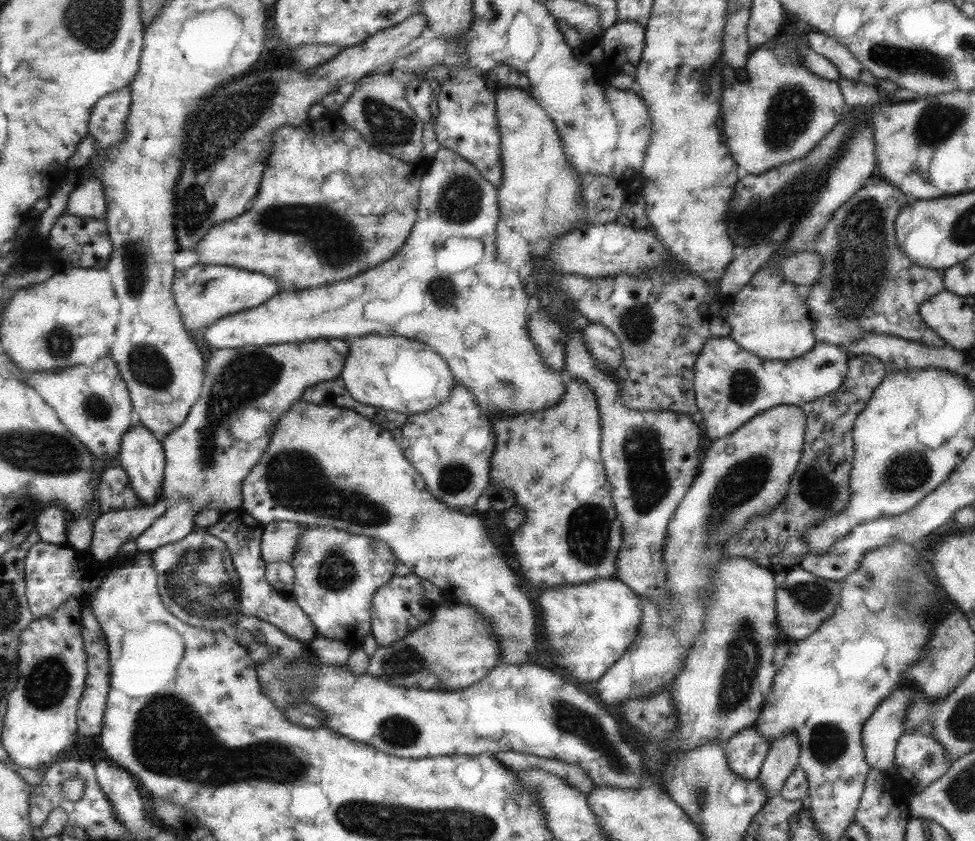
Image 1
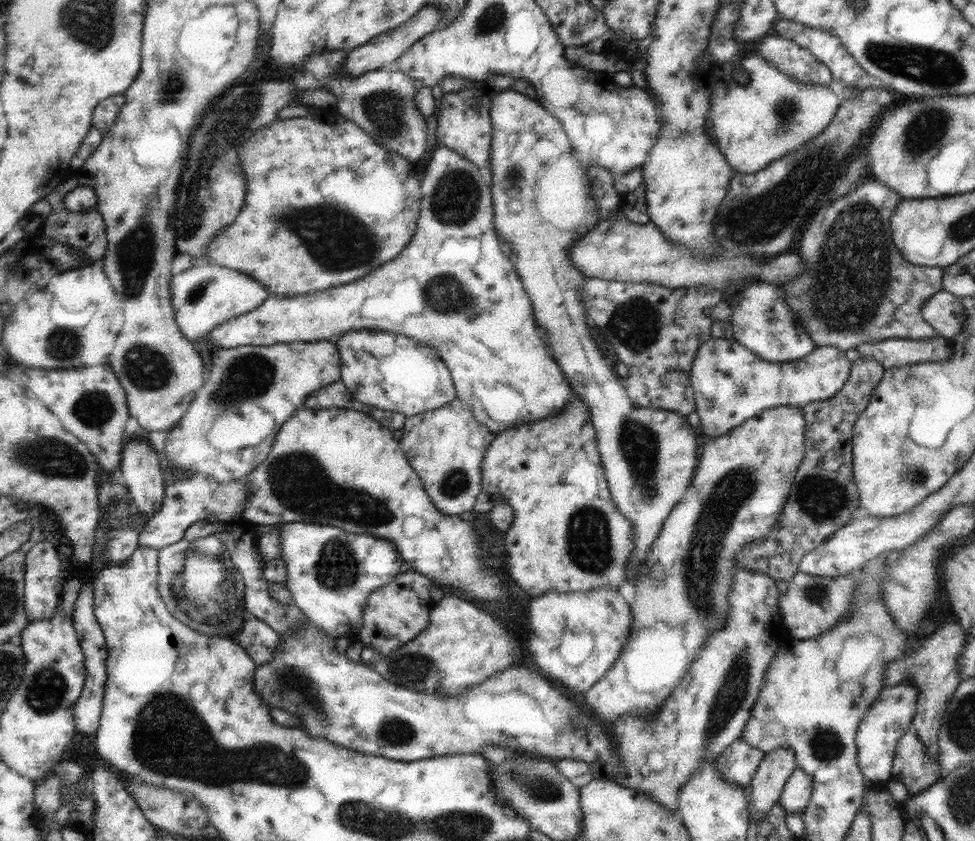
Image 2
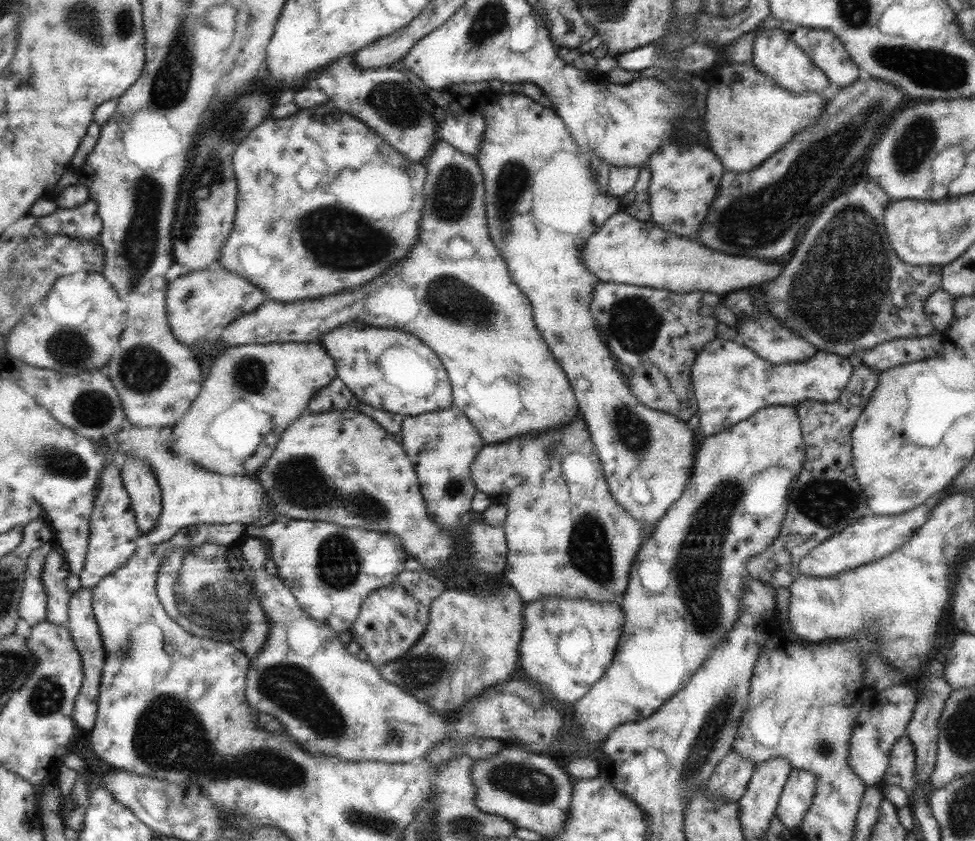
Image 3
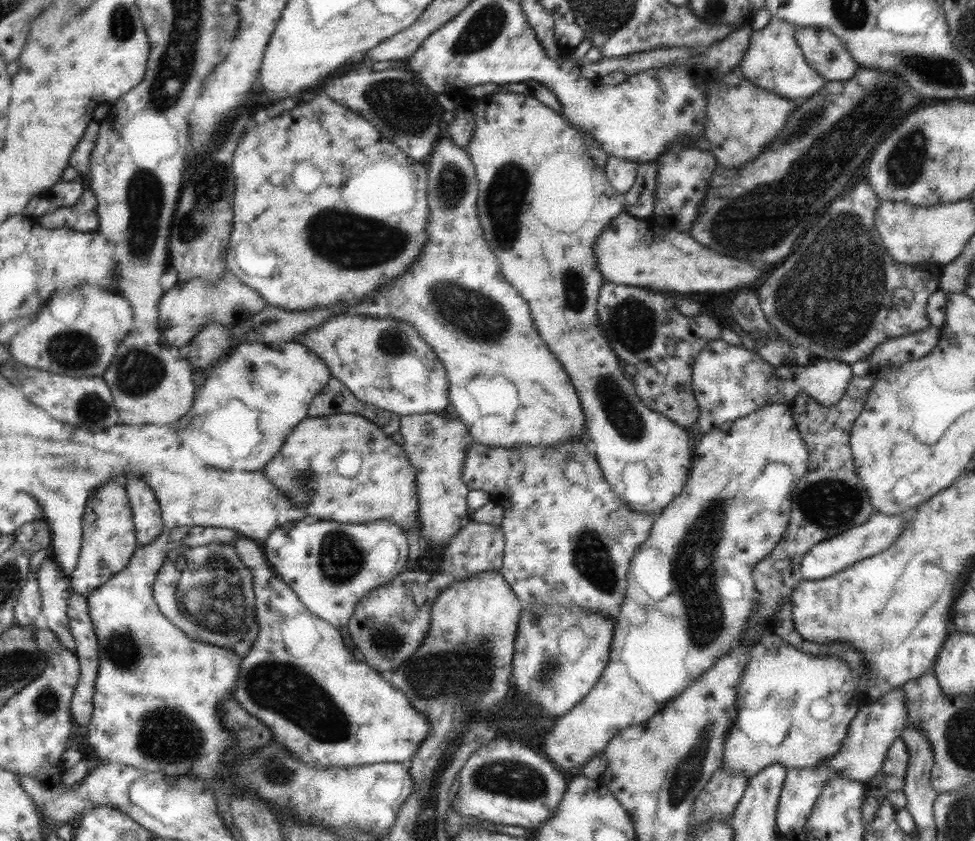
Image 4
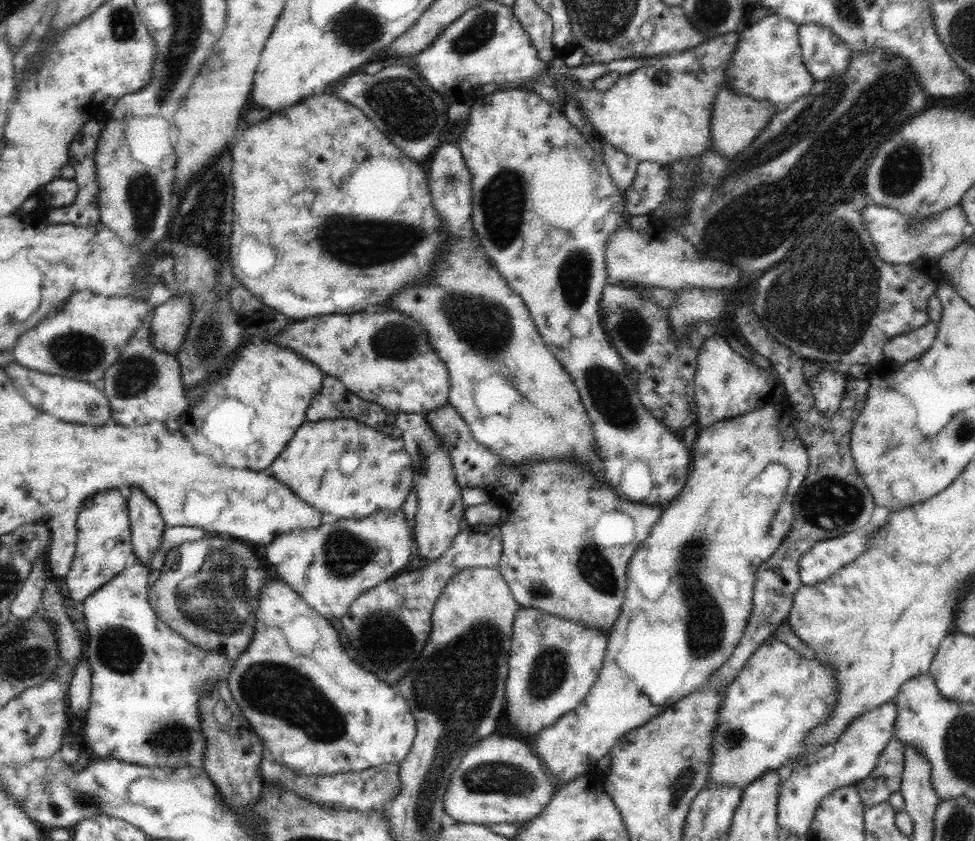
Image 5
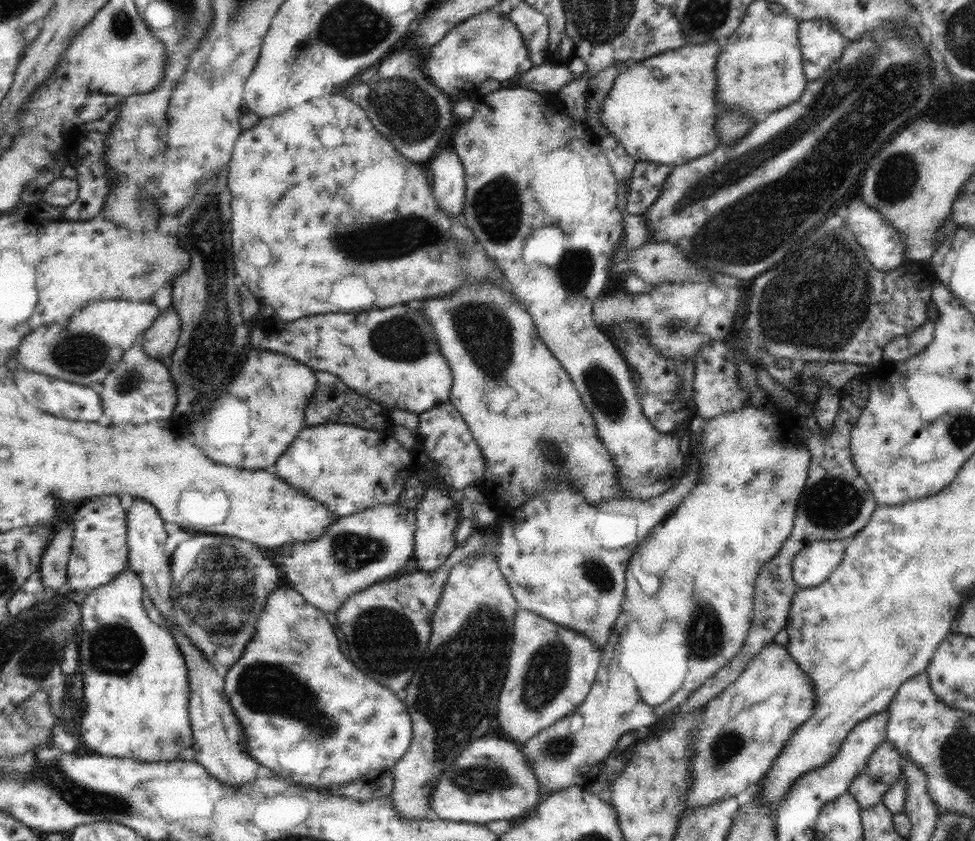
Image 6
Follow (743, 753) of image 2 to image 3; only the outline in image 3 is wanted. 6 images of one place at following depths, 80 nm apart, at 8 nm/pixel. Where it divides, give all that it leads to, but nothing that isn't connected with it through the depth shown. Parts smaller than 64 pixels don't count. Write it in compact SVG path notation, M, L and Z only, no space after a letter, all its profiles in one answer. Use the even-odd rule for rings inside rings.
M730 750L707 780L707 792L711 798L723 797L723 800L737 802L745 793L756 766L744 755Z

